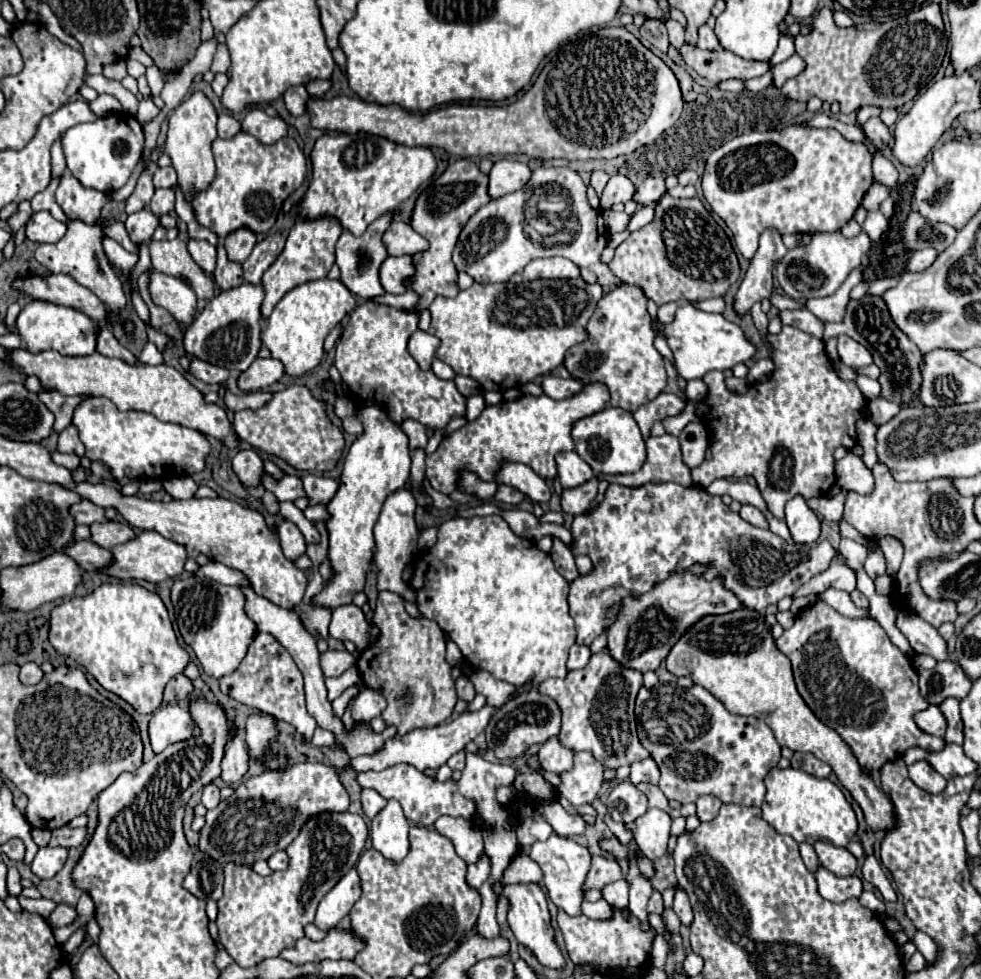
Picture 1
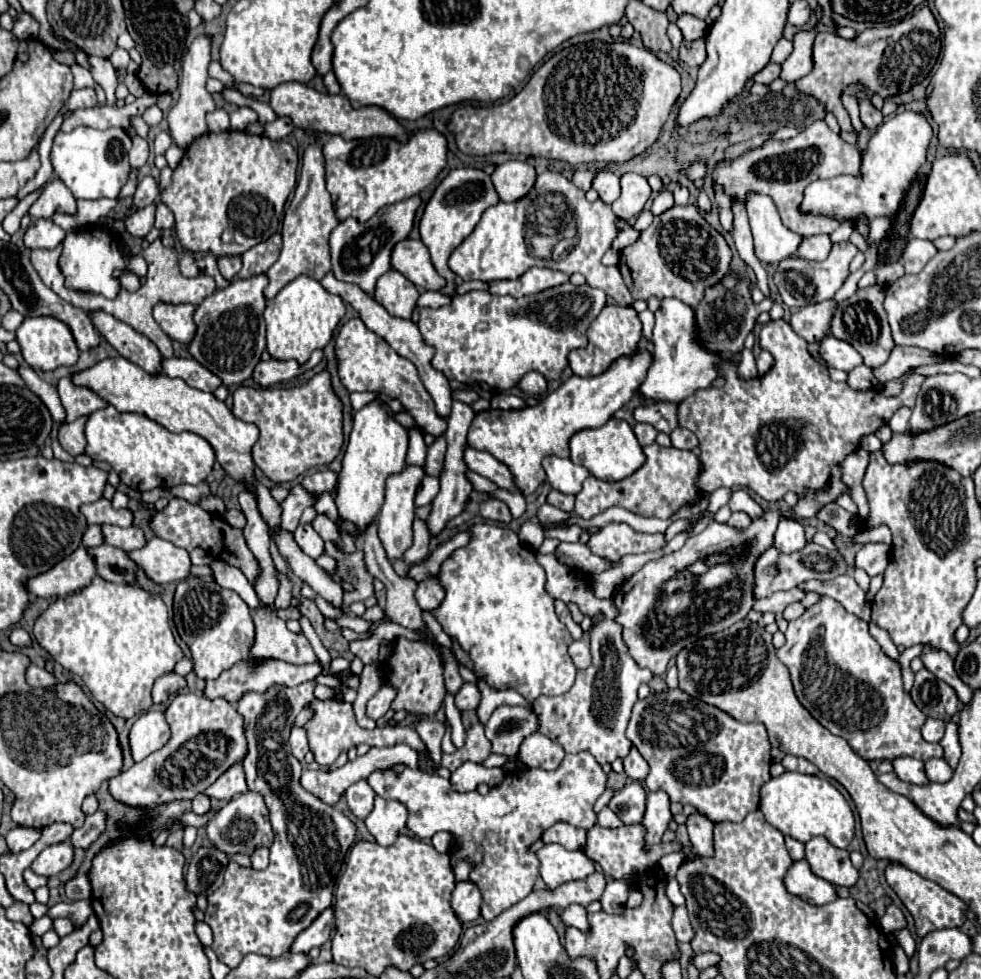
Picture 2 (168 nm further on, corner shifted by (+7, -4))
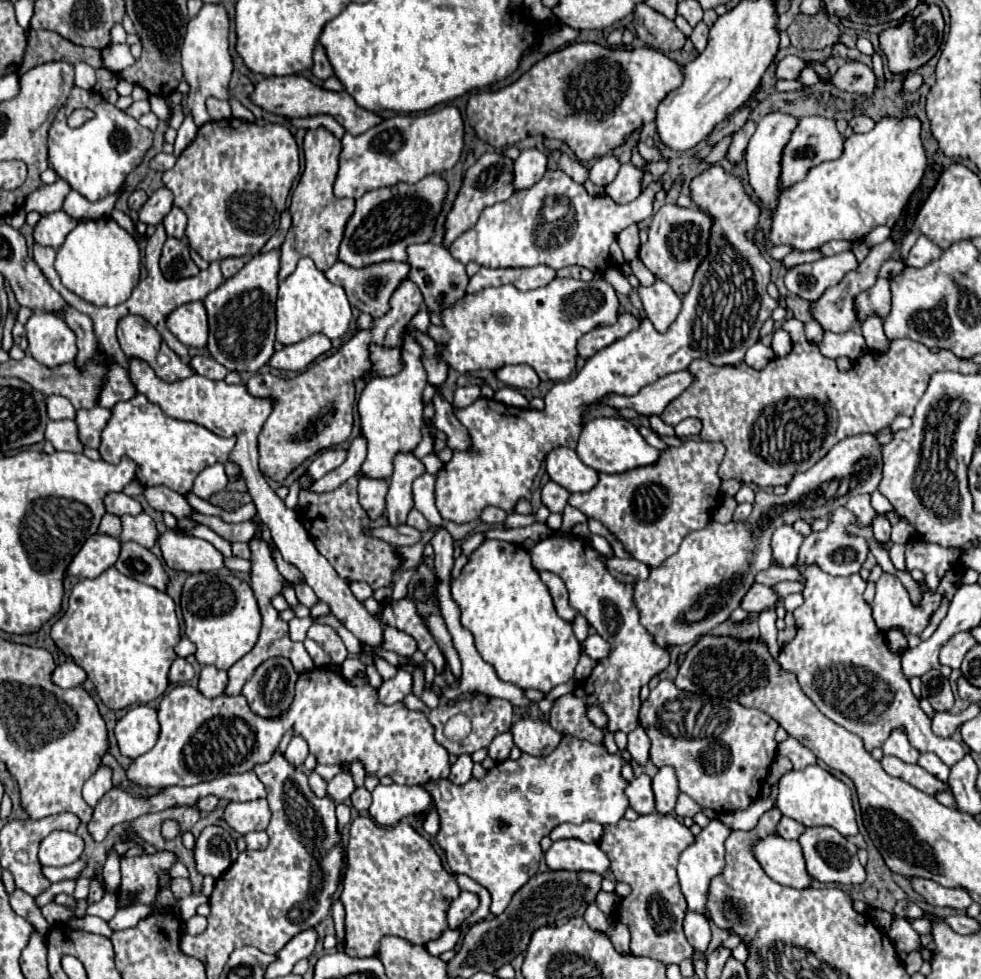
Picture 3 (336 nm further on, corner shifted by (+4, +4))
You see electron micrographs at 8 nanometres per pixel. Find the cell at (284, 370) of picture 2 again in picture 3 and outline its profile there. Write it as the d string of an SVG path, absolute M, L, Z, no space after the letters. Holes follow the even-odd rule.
M316 333L300 343L286 345L284 349L276 351L270 359L270 365L276 369L284 369L284 371L302 371L314 359L318 359L320 355L330 351L330 347L332 347L332 341L326 335Z

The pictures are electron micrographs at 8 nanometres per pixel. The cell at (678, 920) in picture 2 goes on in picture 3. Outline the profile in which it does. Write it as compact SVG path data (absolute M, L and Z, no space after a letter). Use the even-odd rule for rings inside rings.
M688 911L686 917L684 917L684 933L686 933L688 943L696 951L706 951L708 949L712 933L710 933L710 923L704 915Z

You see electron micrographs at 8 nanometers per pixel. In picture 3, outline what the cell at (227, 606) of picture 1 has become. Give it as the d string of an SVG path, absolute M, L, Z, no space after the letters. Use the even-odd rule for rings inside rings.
M194 573L186 579L182 591L182 615L188 639L196 645L196 659L202 665L214 665L228 671L258 641L260 611L248 581L218 573Z

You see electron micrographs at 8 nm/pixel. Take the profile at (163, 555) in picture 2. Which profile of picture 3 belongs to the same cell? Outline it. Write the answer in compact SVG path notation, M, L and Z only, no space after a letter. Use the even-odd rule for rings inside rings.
M174 531L160 535L162 557L174 571L208 573L224 567L224 555L208 541L196 537L182 537Z

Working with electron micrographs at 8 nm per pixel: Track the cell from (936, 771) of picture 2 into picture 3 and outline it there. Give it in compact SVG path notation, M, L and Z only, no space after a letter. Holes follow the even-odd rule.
M924 753L924 755L920 755L918 765L920 765L922 769L926 769L930 775L934 775L936 779L940 779L940 781L946 781L946 779L948 779L950 769L948 769L934 753Z

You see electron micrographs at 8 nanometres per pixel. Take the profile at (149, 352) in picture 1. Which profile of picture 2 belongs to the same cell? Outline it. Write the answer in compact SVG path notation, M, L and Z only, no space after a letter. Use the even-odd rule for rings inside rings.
M163 359L161 369L169 377L179 377L187 385L201 389L201 391L215 391L221 385L221 379L207 371L203 365L199 365L195 359Z

